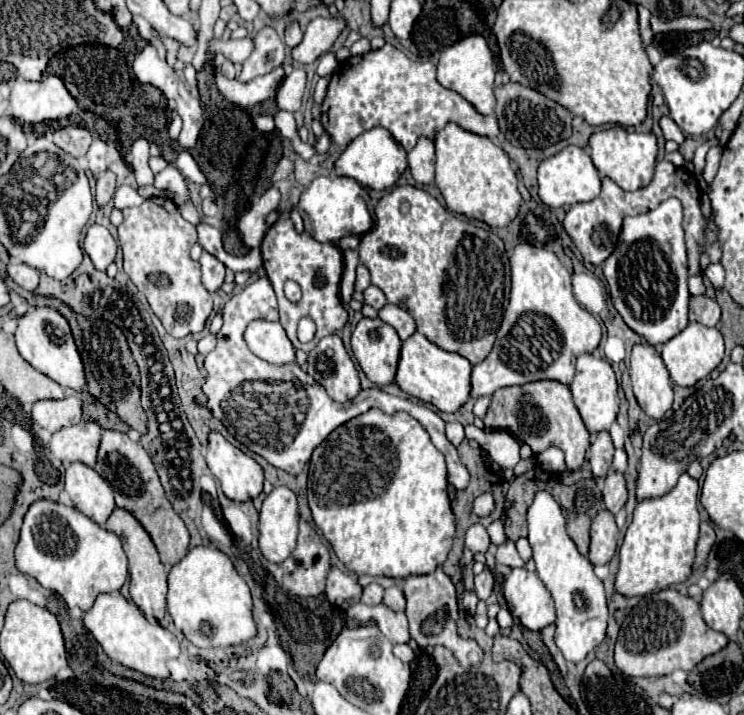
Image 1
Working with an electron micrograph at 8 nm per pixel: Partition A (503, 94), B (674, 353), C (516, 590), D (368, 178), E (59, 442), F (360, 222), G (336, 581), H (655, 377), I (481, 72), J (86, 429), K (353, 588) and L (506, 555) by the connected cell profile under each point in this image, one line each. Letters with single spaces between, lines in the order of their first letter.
A
B
C
D
E J
F
G K
H
I
L

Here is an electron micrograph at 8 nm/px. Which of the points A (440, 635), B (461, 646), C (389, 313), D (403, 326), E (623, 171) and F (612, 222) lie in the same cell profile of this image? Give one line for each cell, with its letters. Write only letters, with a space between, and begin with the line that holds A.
A B
C D
E
F

